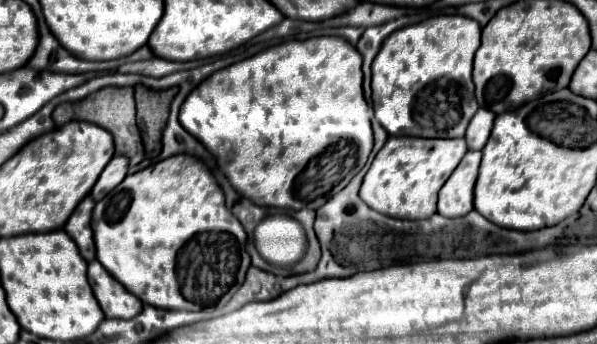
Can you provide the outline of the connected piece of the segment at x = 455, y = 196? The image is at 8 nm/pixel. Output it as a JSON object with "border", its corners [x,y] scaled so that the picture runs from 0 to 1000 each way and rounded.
{"border":[[[782,439],[772,480],[755,503],[735,555],[732,613],[742,631],[776,631],[792,608],[792,544],[802,506],[802,439]]]}

